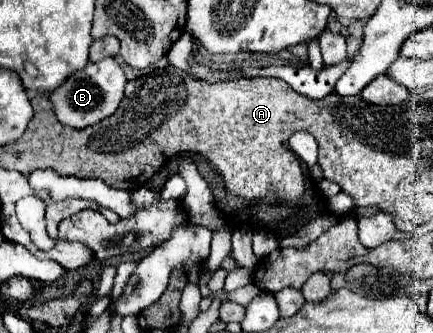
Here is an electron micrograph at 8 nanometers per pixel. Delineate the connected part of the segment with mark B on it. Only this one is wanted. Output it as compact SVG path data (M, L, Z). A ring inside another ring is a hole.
M104 58L96 64L90 62L84 70L72 74L58 90L48 94L48 98L62 124L72 126L72 128L86 128L86 126L92 126L108 116L112 116L118 110L126 82L128 80L126 80L122 68L118 66L118 62L114 58Z

